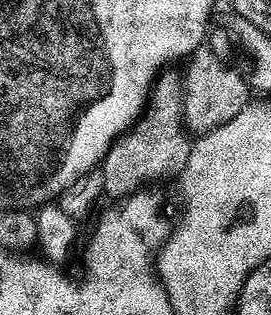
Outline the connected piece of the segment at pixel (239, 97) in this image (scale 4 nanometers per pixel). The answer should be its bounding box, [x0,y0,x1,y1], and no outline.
[183,45,251,133]

